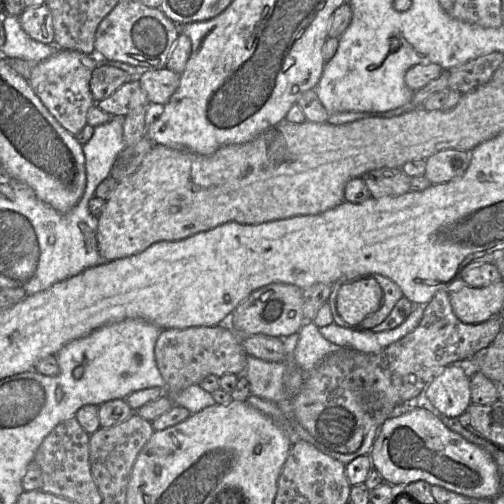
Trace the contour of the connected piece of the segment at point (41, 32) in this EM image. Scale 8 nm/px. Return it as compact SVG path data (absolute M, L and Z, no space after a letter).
M47 5L26 8L19 16L22 29L34 40L54 44L53 17Z

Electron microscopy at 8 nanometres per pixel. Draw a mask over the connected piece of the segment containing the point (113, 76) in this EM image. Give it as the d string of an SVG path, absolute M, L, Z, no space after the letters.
M108 64L98 65L91 74L90 91L97 103L111 96L118 88L130 80L130 75Z

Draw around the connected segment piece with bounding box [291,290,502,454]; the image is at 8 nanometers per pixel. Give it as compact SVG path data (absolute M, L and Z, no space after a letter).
M439 290L432 297L432 299L424 306L423 317L419 325L413 331L405 335L403 338L391 343L383 350L377 353L362 353L353 349L341 348L337 351L334 351L326 355L312 371L306 373L305 380L301 389L295 395L291 395L293 396L293 420L295 420L301 426L303 426L313 436L313 438L319 443L321 443L323 446L339 453L354 453L360 448L365 434L372 425L376 423L379 431L380 426L383 424L383 422L387 418L391 417L391 412L396 406L424 392L424 389L430 382L430 380L448 365L458 363L463 360L468 360L472 358L480 350L487 348L501 331L502 322L499 315L492 317L485 322L477 324L466 324L462 322L456 317L456 315L453 312L450 303L450 291Z

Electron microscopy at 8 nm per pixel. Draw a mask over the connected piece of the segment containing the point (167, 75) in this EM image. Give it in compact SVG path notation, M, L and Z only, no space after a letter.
M164 67L159 70L146 70L137 79L149 105L165 105L179 86L180 74Z

